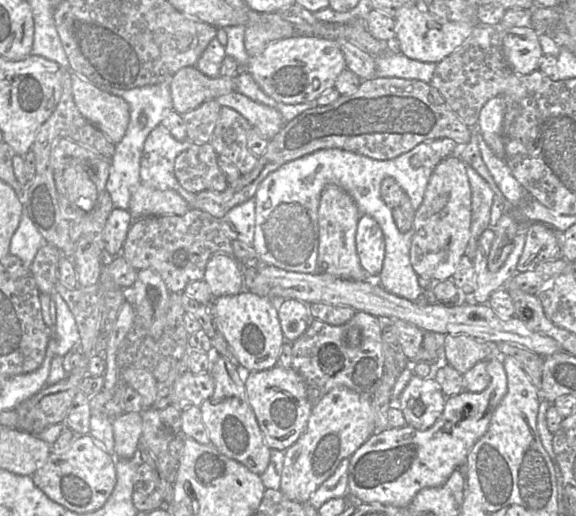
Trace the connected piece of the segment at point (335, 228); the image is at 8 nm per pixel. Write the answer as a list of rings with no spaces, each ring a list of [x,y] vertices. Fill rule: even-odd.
[[[328,184],[323,188],[318,208],[319,245],[317,271],[319,273],[352,281],[373,280],[361,266],[357,254],[356,231],[360,215],[361,213],[355,201],[342,188],[334,184]]]

